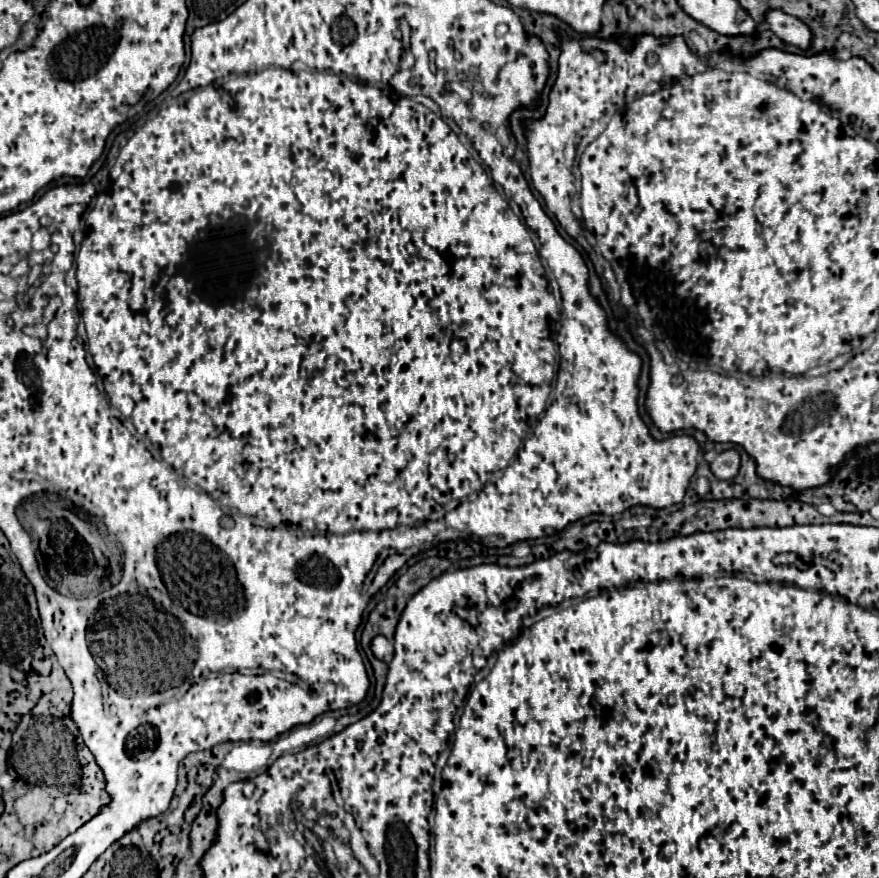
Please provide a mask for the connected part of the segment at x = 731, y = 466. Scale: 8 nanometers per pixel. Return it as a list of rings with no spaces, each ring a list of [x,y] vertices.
[[[730,449],[730,451],[722,451],[710,465],[712,473],[718,479],[734,479],[738,475],[740,469],[740,453]]]

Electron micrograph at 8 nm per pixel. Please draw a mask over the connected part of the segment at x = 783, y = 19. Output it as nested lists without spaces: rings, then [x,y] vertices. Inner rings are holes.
[[[772,9],[772,13],[768,13],[768,27],[788,45],[794,45],[802,51],[810,49],[810,43],[812,43],[812,31],[806,23],[802,23],[800,19],[784,13],[784,11],[778,11],[778,9]]]

